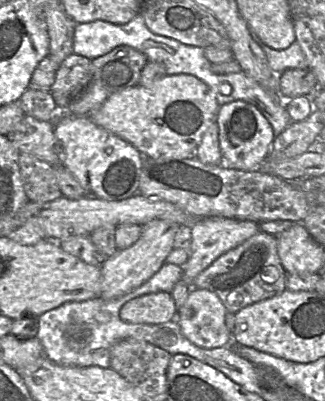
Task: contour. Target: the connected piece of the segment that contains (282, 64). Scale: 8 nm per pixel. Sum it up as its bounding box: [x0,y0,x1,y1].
[251,32,308,74]

